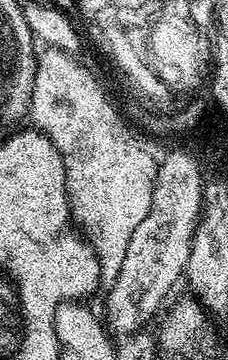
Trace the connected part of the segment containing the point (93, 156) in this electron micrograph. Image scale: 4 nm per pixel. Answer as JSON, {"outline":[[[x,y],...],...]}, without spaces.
{"outline":[[[48,47],[37,56],[30,121],[35,128],[50,138],[59,151],[60,158],[64,160],[72,216],[88,243],[96,250],[96,258],[100,263],[98,289],[101,294],[106,295],[114,287],[118,271],[122,271],[122,259],[126,259],[130,235],[150,209],[158,161],[128,134],[129,126],[122,120],[117,106],[108,102],[103,87],[70,54],[71,52],[62,49]]]}

